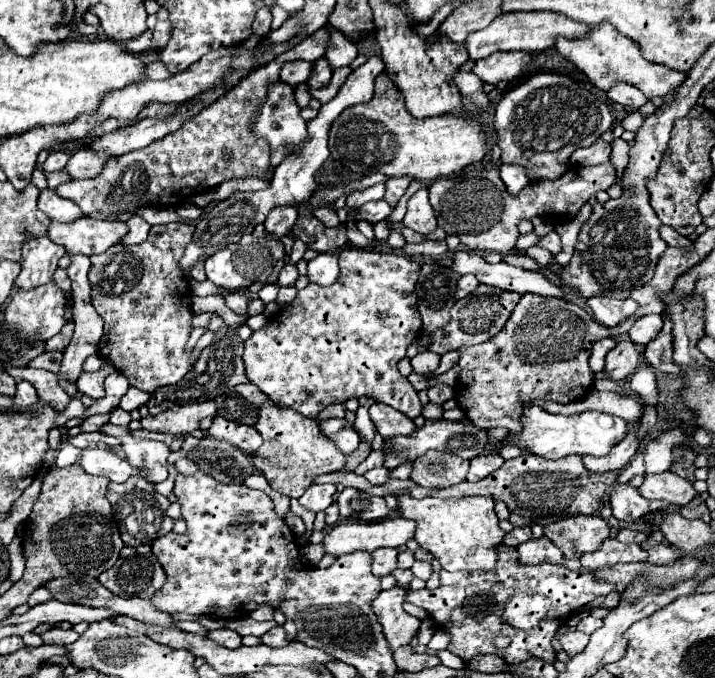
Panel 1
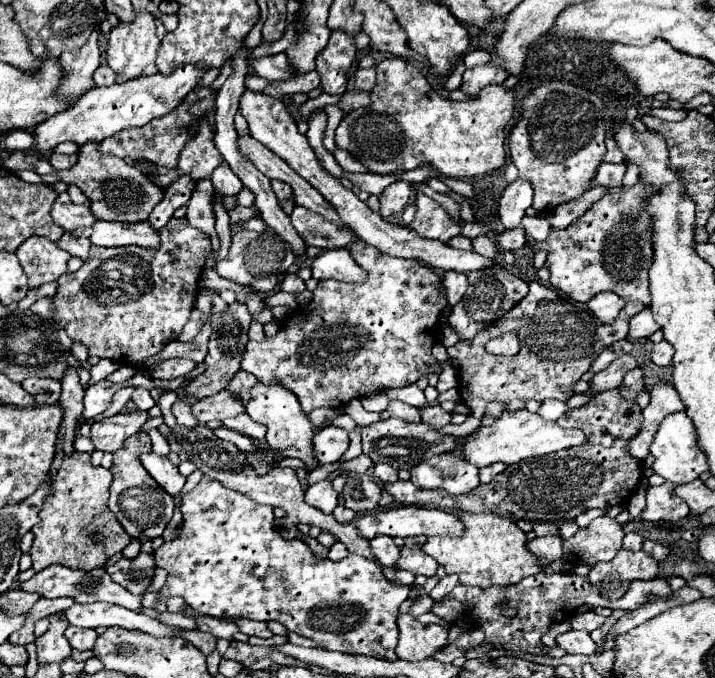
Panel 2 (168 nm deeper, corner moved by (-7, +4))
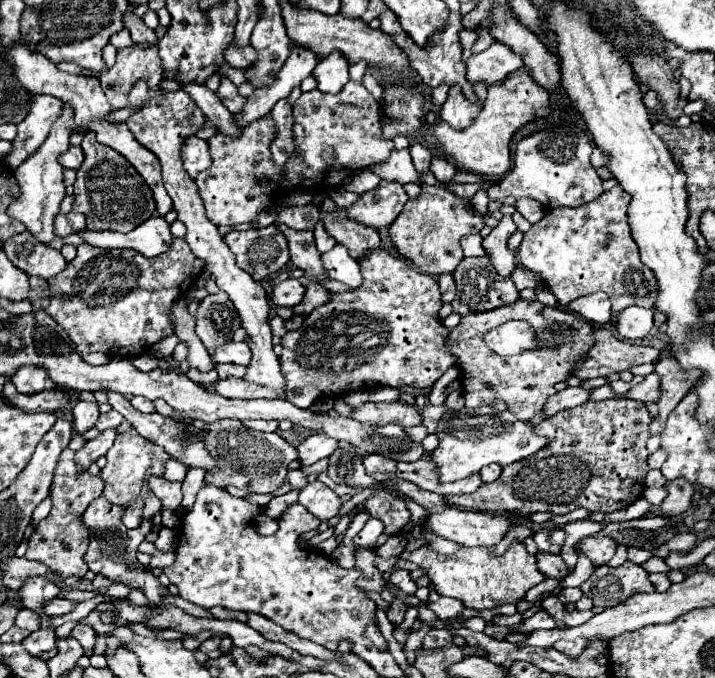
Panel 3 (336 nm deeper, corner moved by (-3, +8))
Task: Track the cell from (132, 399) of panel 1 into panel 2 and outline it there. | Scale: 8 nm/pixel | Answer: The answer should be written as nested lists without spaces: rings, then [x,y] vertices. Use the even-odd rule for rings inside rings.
[[[135,389],[131,399],[133,399],[133,403],[137,405],[137,409],[139,409],[139,411],[149,411],[151,407],[155,407],[155,405],[157,405],[157,403],[155,403],[155,399],[151,397],[151,393],[149,393],[147,389]]]

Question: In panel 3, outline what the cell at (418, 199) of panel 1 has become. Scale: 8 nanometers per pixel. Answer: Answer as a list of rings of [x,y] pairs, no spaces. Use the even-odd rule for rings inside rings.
[[[421,185],[419,197],[405,203],[401,215],[389,227],[389,233],[393,237],[397,251],[413,265],[417,265],[419,271],[429,275],[441,275],[441,273],[451,273],[461,263],[463,249],[459,245],[459,239],[463,235],[479,233],[483,225],[485,223],[481,213],[471,215],[461,203],[461,199],[451,191],[443,187]]]

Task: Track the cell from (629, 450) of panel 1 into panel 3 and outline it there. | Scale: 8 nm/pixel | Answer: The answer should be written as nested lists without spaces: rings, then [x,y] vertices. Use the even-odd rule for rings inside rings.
[[[675,357],[657,361],[655,373],[661,379],[661,397],[657,401],[659,413],[657,413],[657,417],[653,417],[653,421],[649,425],[649,435],[661,435],[661,431],[665,429],[667,415],[689,393],[691,381],[697,381],[697,377],[699,377],[699,371],[693,371],[693,377],[689,377],[689,373],[683,373],[683,369],[679,369]]]

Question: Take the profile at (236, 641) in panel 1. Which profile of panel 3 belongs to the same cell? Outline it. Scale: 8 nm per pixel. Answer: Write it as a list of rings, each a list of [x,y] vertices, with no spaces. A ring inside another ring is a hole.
[[[99,497],[95,499],[87,511],[83,513],[83,523],[91,529],[91,543],[89,543],[89,549],[85,553],[85,561],[89,565],[89,569],[93,573],[101,573],[109,579],[117,579],[125,585],[131,585],[135,589],[141,589],[145,593],[145,597],[149,599],[151,605],[163,605],[165,603],[171,603],[175,607],[181,607],[183,611],[187,611],[189,615],[195,615],[195,617],[211,617],[211,613],[207,613],[207,609],[203,607],[197,607],[197,605],[191,605],[189,601],[183,601],[181,597],[173,597],[167,587],[163,587],[157,577],[153,577],[153,573],[149,569],[129,569],[127,565],[131,561],[137,561],[135,555],[137,555],[137,547],[141,545],[141,541],[145,539],[145,535],[153,529],[153,523],[151,521],[143,521],[137,529],[127,529],[123,523],[121,523],[121,515],[123,515],[123,507],[119,505],[111,505],[105,497]]]

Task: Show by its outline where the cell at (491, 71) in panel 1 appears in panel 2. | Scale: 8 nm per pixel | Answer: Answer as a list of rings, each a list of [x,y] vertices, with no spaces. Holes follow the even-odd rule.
[[[489,63],[475,67],[475,69],[467,69],[463,73],[463,83],[461,83],[461,91],[467,93],[471,99],[479,97],[479,91],[491,83],[503,83],[509,77],[509,73],[505,69],[493,67]]]

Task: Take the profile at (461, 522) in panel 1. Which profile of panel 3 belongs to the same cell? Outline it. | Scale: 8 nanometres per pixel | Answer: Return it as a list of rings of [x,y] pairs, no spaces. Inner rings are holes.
[[[521,541],[511,543],[511,547],[495,557],[489,547],[461,547],[453,555],[443,555],[431,549],[431,545],[421,545],[409,555],[409,561],[427,569],[429,579],[435,583],[437,593],[445,597],[455,597],[473,609],[491,609],[503,603],[517,603],[523,595],[545,577],[537,569],[535,557],[525,549]]]

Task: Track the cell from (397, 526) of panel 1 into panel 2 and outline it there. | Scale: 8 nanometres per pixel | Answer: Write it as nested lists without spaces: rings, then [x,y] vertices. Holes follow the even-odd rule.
[[[413,505],[371,511],[367,515],[357,517],[355,527],[359,529],[359,533],[365,539],[371,539],[375,535],[389,535],[389,537],[399,537],[399,539],[421,537],[421,535],[425,535],[425,537],[433,537],[433,535],[451,535],[451,537],[455,537],[455,535],[463,533],[463,521],[457,515],[453,515],[449,511],[443,511],[443,509],[437,509],[437,507],[413,507]]]

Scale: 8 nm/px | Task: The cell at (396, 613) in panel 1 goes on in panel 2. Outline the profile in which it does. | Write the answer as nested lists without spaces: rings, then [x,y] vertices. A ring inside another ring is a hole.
[[[407,613],[399,615],[397,625],[401,635],[395,651],[399,659],[405,661],[431,659],[437,651],[441,651],[447,645],[449,631],[441,625],[424,625]]]

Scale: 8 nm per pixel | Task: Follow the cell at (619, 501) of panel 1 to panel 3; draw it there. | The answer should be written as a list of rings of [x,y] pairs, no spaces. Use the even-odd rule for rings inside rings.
[[[669,481],[665,485],[667,497],[659,505],[659,513],[667,517],[681,515],[691,507],[691,497],[693,497],[693,485],[689,481]]]

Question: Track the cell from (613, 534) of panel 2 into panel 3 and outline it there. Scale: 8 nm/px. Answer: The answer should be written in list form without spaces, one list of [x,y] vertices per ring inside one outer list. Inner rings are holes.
[[[591,535],[577,541],[579,553],[583,553],[593,565],[605,565],[615,555],[617,543],[607,535]]]

